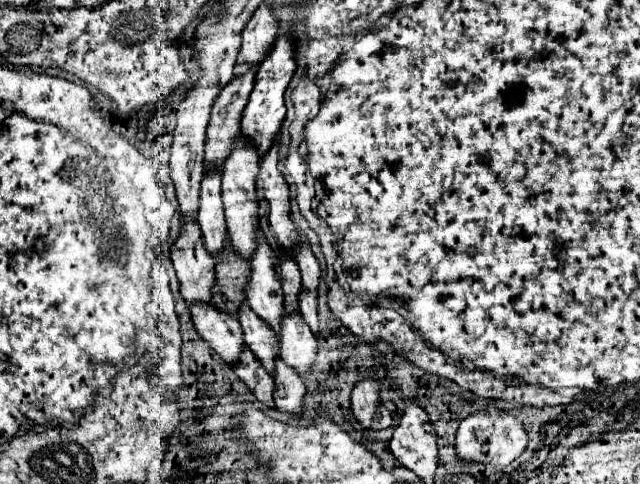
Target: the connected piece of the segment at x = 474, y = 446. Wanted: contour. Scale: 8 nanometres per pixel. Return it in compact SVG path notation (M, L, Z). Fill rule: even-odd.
M487 405L483 411L475 411L459 423L455 449L457 455L465 461L481 461L497 467L497 465L509 465L513 459L517 459L525 451L527 441L529 437L525 425L515 415L511 415L511 411L501 411L493 405Z

